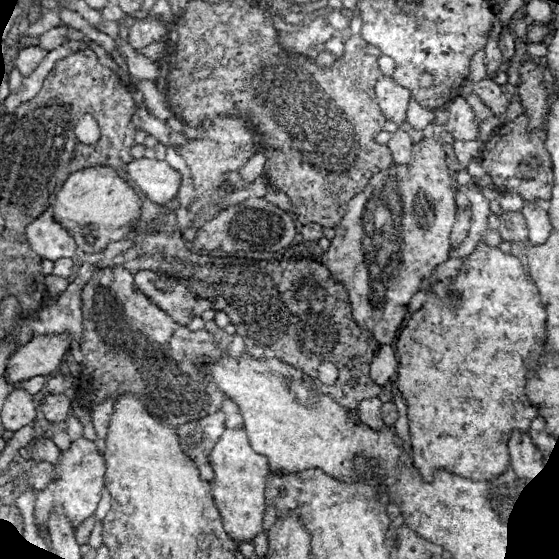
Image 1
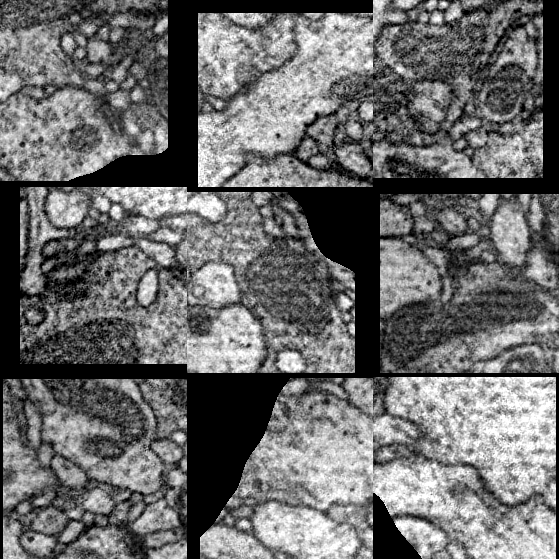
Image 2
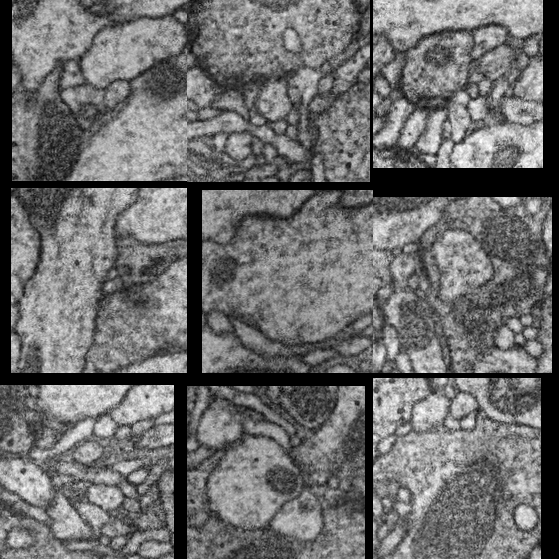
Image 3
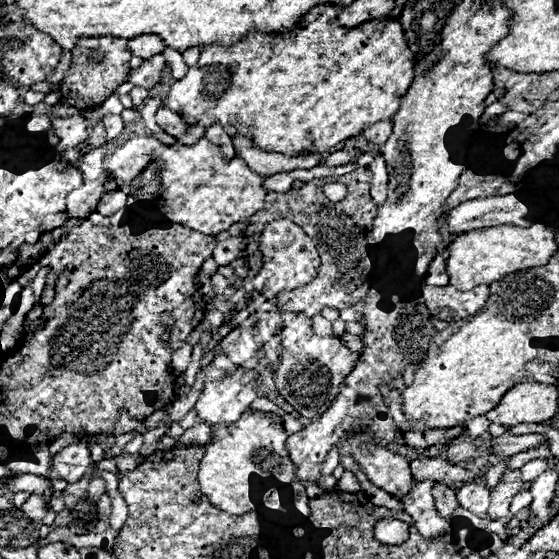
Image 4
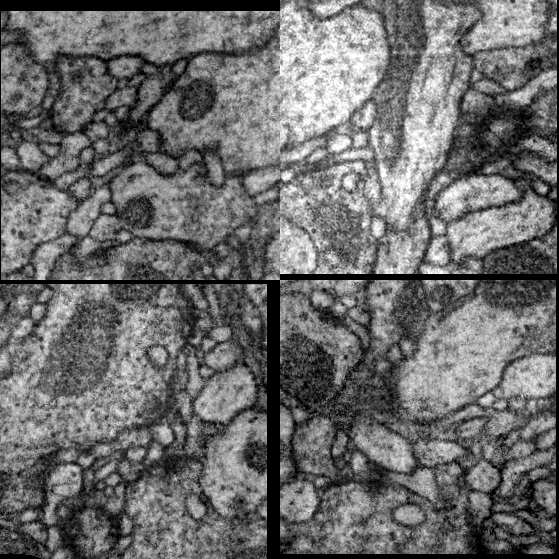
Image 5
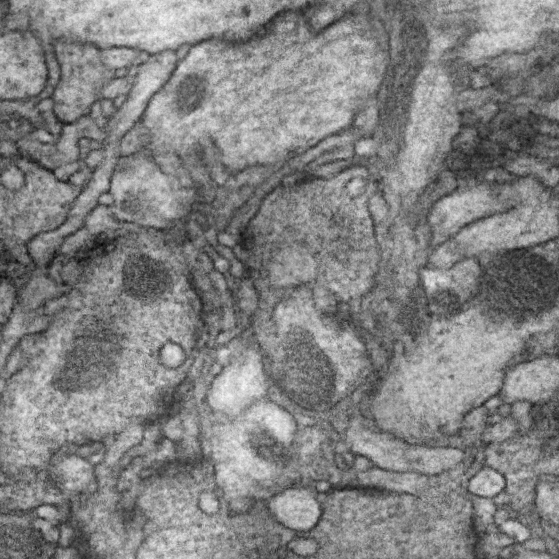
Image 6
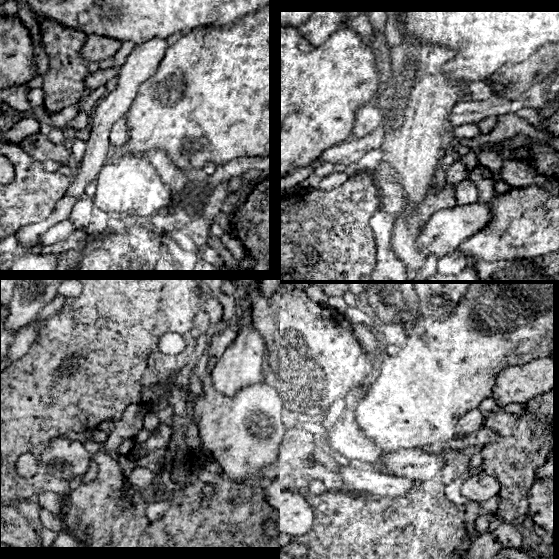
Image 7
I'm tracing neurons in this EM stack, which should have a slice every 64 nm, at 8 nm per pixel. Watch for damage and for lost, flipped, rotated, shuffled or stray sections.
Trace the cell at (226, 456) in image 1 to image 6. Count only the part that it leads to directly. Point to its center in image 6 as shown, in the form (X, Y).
(534, 216)

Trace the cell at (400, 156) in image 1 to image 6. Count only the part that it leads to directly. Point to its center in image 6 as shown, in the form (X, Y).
(97, 223)

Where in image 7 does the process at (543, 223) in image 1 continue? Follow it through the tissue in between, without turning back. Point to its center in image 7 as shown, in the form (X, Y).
(98, 48)

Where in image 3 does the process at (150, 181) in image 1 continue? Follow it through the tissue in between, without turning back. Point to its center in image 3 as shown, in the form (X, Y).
(222, 423)

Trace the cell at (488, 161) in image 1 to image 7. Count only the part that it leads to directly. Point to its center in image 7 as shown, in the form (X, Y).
(64, 84)

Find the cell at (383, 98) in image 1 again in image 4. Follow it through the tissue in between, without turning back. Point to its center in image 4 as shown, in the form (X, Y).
(81, 203)

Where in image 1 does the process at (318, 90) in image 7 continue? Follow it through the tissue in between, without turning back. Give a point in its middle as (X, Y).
(464, 356)

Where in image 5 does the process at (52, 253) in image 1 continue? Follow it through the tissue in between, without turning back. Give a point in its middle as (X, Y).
(298, 502)

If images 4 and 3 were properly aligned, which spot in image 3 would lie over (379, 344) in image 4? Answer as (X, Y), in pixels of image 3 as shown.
(21, 145)

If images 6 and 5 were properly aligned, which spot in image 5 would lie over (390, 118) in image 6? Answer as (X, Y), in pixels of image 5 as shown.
(388, 112)

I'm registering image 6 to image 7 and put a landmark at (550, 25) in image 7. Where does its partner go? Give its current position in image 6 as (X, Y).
(549, 13)

